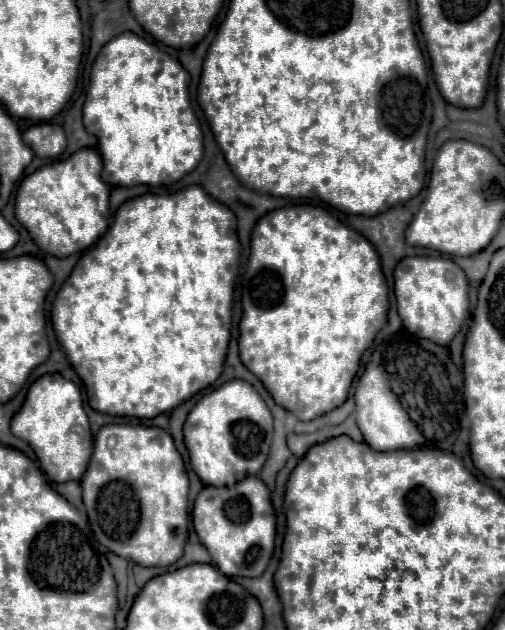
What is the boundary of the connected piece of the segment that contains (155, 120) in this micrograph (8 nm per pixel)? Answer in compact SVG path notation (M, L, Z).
M133 32L111 38L97 54L91 68L91 84L83 104L85 130L99 140L99 152L103 158L103 180L109 186L135 186L149 184L161 186L181 180L191 172L203 156L203 138L197 118L189 112L189 74L185 68L161 54L147 40Z

